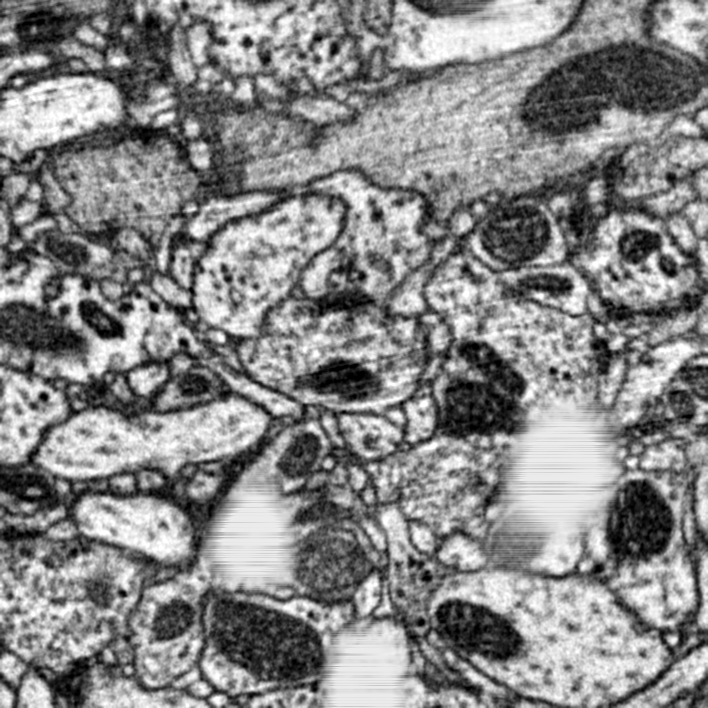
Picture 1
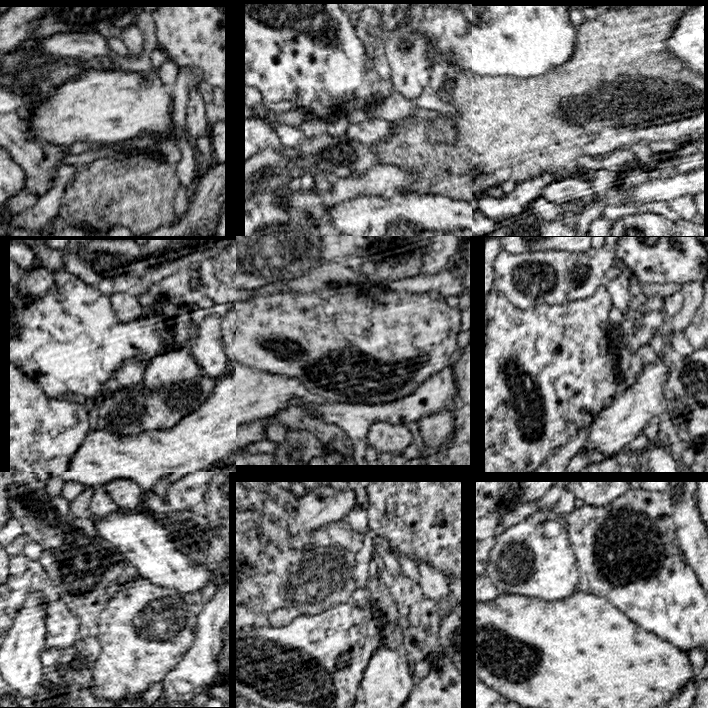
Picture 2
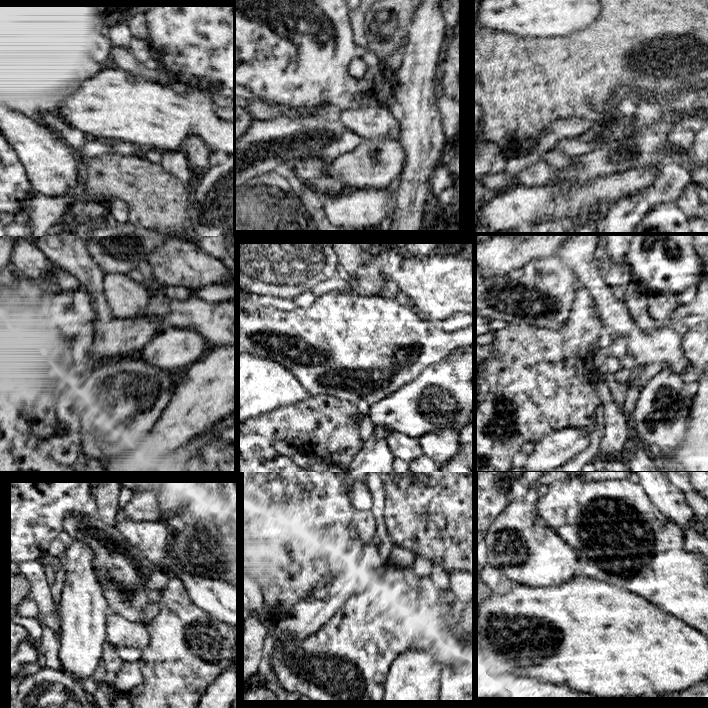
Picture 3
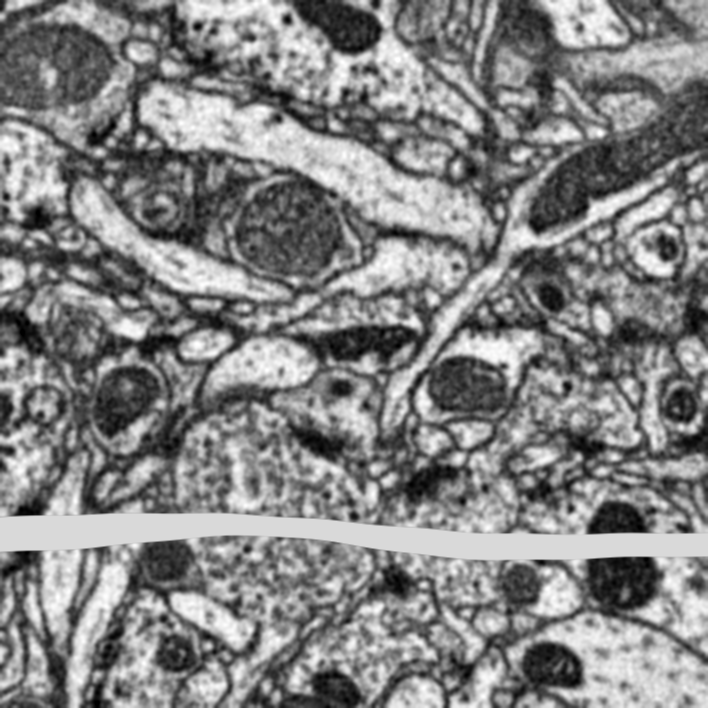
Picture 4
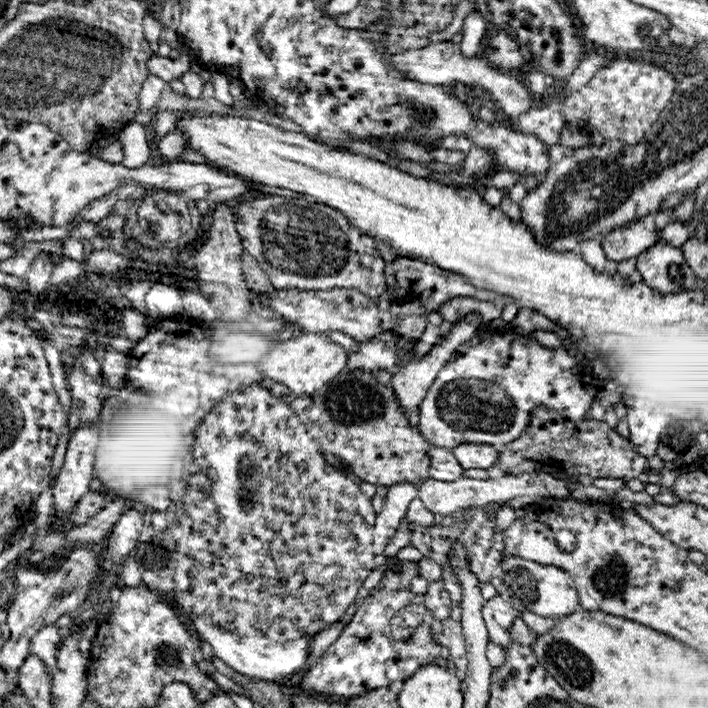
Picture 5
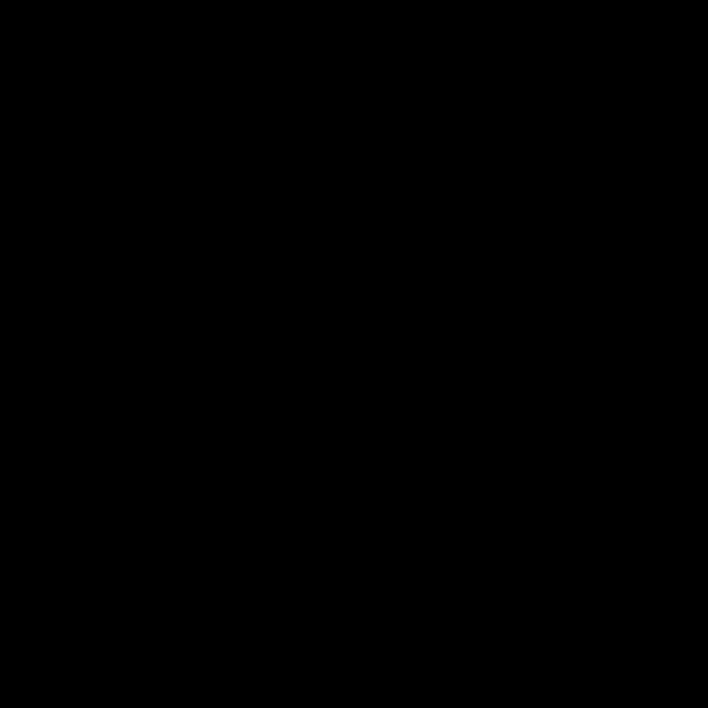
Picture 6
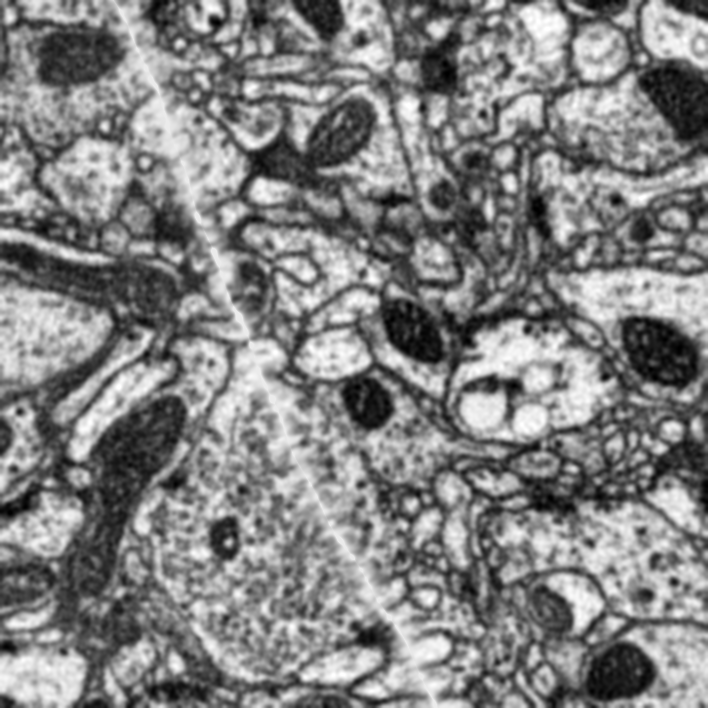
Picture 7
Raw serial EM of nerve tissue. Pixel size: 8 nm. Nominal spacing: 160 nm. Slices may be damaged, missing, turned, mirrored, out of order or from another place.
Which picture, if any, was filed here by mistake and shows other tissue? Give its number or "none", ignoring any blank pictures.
none

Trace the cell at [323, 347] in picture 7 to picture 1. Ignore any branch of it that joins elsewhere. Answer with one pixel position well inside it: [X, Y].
[98, 443]

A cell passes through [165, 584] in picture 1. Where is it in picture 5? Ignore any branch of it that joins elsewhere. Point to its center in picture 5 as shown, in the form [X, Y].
[143, 645]

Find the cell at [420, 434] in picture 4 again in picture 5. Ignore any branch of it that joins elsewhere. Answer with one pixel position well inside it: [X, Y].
[443, 466]

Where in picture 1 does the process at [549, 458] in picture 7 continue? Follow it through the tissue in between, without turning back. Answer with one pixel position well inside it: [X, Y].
[421, 410]

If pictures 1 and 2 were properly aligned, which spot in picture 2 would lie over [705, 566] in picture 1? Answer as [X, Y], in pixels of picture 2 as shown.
[699, 576]

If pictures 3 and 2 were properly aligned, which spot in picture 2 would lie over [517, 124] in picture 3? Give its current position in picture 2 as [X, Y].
[519, 149]

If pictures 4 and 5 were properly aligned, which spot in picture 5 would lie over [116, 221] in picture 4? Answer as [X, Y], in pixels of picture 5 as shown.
[110, 227]

